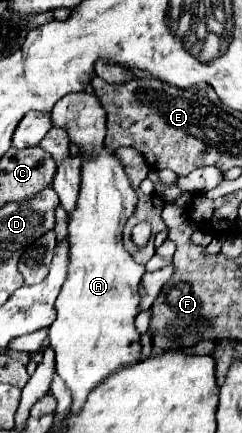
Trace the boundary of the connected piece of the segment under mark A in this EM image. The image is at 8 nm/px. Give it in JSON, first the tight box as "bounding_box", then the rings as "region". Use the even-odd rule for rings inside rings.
{"bounding_box":[49,148,145,412],"region":[[[109,148],[103,150],[87,150],[81,156],[81,188],[75,210],[69,214],[69,266],[67,266],[67,280],[57,296],[55,310],[57,318],[49,328],[51,348],[55,350],[57,358],[57,374],[65,380],[65,384],[73,392],[73,412],[79,412],[87,394],[99,386],[111,372],[137,362],[141,344],[139,332],[135,330],[135,316],[139,314],[139,292],[137,284],[145,274],[145,266],[135,264],[131,254],[125,252],[121,242],[121,230],[129,216],[135,212],[139,198],[131,180],[125,174],[123,164]]]}

